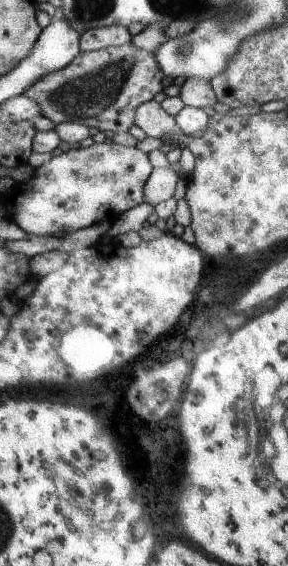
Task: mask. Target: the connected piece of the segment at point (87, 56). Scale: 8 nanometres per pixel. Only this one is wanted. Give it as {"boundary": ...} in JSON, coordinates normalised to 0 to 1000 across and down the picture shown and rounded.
{"boundary":[[[451,74],[420,81],[372,83],[333,90],[278,90],[226,117],[146,131],[87,159],[80,170],[128,182],[139,203],[198,217],[274,217],[358,233],[434,235],[465,219],[469,191],[521,178],[566,157],[566,131],[545,117],[535,92],[465,83]]]}

